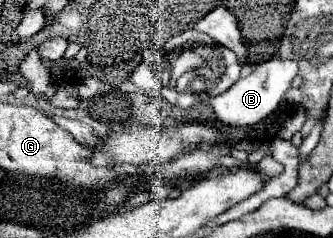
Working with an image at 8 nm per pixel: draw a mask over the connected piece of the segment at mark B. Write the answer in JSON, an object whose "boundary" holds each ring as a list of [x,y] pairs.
{"boundary":[[[274,56],[266,62],[260,62],[246,78],[240,78],[224,94],[210,100],[216,118],[228,126],[254,126],[262,122],[266,116],[270,116],[280,106],[296,74],[298,74],[298,64],[294,60]]]}

